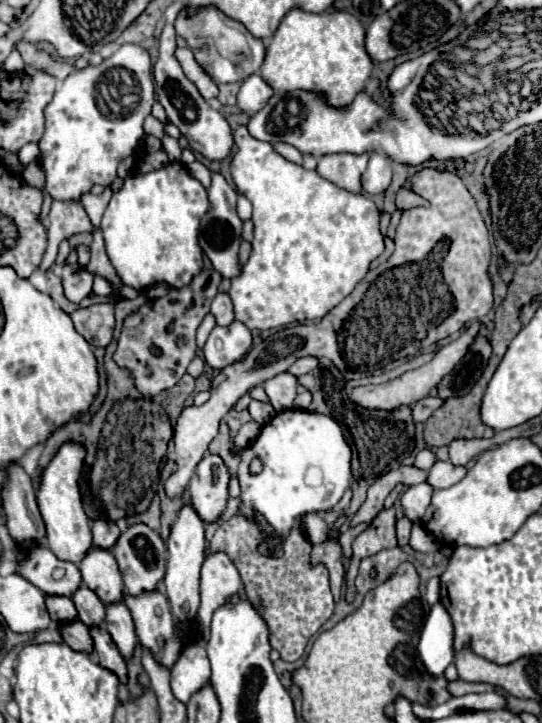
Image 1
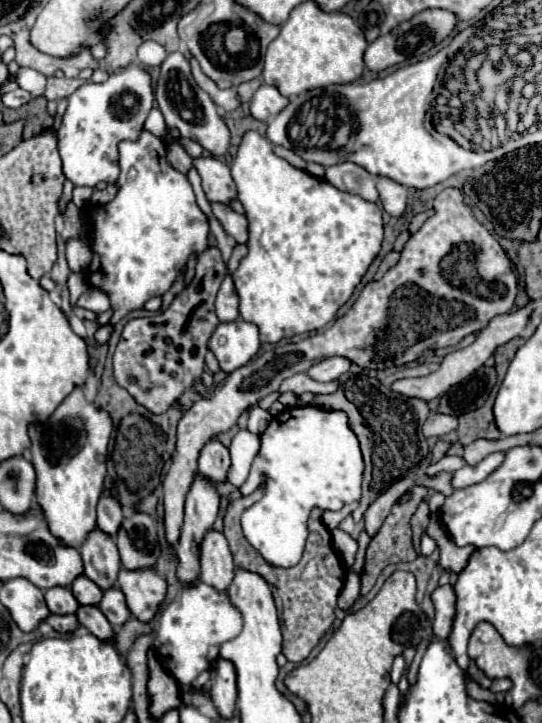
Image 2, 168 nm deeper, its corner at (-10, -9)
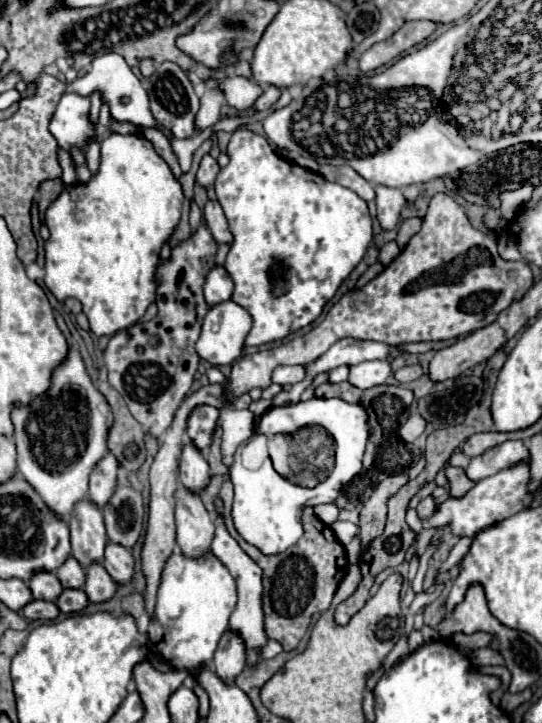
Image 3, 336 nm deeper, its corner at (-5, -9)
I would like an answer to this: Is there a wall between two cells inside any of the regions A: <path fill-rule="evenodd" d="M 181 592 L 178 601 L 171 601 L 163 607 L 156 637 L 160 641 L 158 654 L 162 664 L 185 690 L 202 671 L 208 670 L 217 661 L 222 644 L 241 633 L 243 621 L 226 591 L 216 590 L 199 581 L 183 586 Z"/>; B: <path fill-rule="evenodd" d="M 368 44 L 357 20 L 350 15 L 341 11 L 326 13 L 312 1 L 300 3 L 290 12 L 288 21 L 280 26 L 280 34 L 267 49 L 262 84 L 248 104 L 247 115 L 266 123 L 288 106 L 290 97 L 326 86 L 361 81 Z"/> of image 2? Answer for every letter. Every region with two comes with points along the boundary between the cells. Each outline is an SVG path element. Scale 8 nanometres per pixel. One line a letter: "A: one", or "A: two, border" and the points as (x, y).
A: one
B: two, border (262, 83), (271, 84), (289, 98)

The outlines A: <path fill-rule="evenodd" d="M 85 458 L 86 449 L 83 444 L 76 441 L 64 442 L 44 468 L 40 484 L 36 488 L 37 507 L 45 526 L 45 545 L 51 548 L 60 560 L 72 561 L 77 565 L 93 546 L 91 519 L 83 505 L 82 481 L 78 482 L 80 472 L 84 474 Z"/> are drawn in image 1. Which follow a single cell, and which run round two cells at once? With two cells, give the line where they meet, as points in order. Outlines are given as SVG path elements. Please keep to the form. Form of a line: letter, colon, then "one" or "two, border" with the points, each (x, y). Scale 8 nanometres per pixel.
A: one

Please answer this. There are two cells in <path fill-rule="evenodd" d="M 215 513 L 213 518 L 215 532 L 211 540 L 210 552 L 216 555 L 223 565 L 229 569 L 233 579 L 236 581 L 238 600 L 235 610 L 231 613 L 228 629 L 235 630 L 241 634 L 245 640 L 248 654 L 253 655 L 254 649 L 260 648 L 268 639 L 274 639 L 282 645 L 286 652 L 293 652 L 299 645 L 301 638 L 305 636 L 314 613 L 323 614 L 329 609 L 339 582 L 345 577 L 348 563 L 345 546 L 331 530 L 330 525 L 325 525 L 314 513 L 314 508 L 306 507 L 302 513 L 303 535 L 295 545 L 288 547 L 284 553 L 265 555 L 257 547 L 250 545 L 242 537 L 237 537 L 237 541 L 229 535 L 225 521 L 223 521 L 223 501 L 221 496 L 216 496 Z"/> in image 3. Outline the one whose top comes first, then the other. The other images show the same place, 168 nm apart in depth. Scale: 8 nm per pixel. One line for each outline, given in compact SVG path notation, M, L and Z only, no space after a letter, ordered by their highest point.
M216 496L215 501L215 513L213 518L215 524L215 532L213 539L211 540L210 552L216 555L223 565L229 569L233 579L236 581L236 590L238 593L238 600L235 606L235 610L231 613L228 629L235 630L241 634L241 637L245 640L245 645L248 654L253 655L254 649L260 648L267 642L268 638L264 631L264 616L262 611L262 576L263 572L261 567L243 551L243 548L239 545L239 542L235 541L227 527L225 527L225 521L223 521L223 501L221 496Z
M306 507L302 513L303 535L295 545L284 553L265 555L257 547L250 545L242 537L237 542L243 551L261 567L262 611L264 631L268 639L274 639L286 652L293 652L305 636L314 613L323 614L329 609L339 582L345 577L348 563L345 546L314 513L314 508Z

